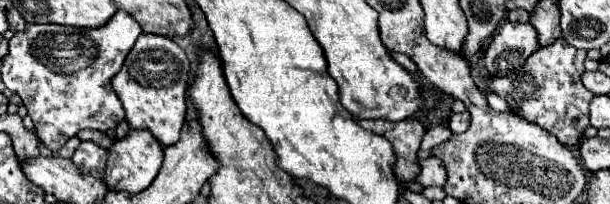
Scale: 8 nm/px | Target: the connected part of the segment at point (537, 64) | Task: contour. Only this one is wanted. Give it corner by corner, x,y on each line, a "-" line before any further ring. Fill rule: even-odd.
558,38
550,46
538,48
516,74
488,76
486,84
490,92
506,98
508,104
512,104
510,110
514,110
516,116
542,126
544,130
554,134
564,146
576,146
582,134
590,128
588,106
594,98
594,94
582,84
584,60
586,60
584,50
576,50
564,38

